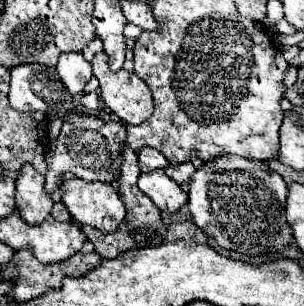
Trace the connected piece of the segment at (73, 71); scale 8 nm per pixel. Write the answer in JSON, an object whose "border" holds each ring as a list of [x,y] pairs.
{"border":[[[82,53],[60,55],[58,65],[56,65],[56,71],[58,71],[62,83],[66,85],[66,89],[70,91],[70,95],[82,93],[84,85],[92,79],[92,67],[82,57]]]}

